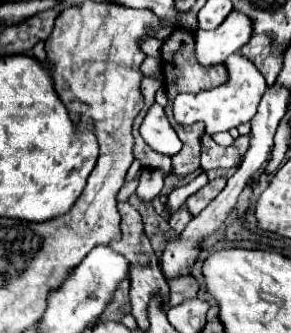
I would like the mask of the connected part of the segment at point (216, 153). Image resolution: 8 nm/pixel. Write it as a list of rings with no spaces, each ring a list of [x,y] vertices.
[[[210,135],[202,137],[202,169],[218,169],[218,167],[238,167],[240,157],[248,149],[248,135],[234,139],[230,147],[218,145]]]

